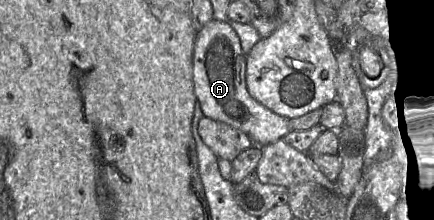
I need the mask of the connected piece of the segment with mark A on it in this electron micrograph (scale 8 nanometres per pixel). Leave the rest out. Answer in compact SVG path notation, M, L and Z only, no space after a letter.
M214 18L197 31L193 50L193 83L204 116L246 133L253 146L267 146L283 139L290 131L297 131L290 128L289 119L274 113L249 94L246 54L237 32L228 22Z

